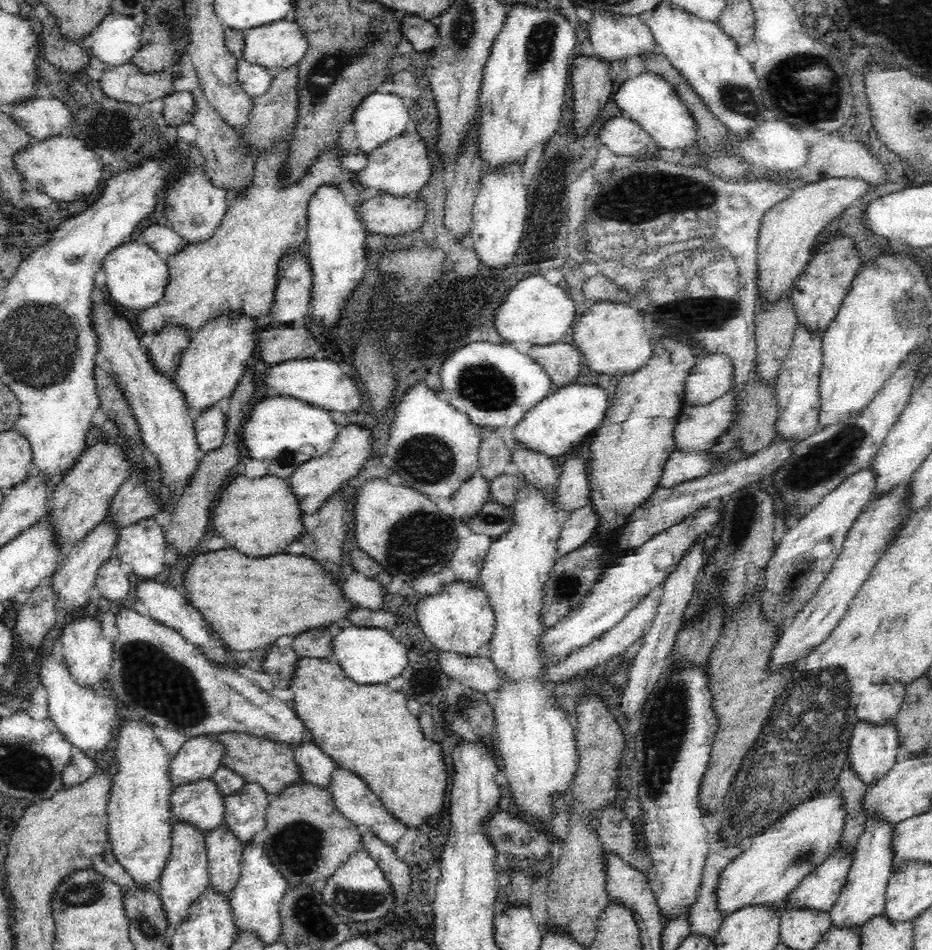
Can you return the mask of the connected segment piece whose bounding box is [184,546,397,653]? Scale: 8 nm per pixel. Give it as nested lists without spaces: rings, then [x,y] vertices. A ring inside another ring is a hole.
[[[228,547],[196,554],[194,560],[190,560],[190,568],[184,572],[184,588],[188,592],[188,604],[198,608],[204,616],[204,620],[212,626],[212,630],[220,636],[222,647],[232,652],[246,652],[256,650],[260,646],[272,645],[280,636],[304,632],[310,628],[326,628],[344,621],[352,622],[352,627],[358,628],[384,628],[394,632],[397,624],[397,616],[387,610],[370,610],[362,606],[352,606],[352,603],[344,599],[342,589],[338,582],[332,582],[316,562],[304,556],[294,554],[270,554],[262,558],[248,558],[244,554],[236,554],[234,549]]]

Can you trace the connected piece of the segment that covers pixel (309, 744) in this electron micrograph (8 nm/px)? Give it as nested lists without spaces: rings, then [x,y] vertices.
[[[304,732],[301,742],[295,748],[296,763],[303,772],[299,781],[301,784],[318,785],[321,788],[328,788],[331,782],[332,772],[337,765],[335,761],[326,755],[309,732]]]

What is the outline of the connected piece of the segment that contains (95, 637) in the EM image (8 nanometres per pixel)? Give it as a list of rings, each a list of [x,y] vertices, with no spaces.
[[[76,616],[62,630],[63,657],[68,670],[71,670],[75,681],[83,683],[84,686],[98,684],[98,688],[100,688],[100,682],[106,684],[104,678],[110,670],[114,649],[109,641],[104,642],[104,636],[100,636],[101,630],[101,623],[92,616]]]

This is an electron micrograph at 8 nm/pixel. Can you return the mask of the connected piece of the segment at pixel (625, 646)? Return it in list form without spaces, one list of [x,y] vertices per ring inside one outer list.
[[[646,595],[632,610],[625,614],[616,626],[612,626],[610,630],[606,630],[604,634],[594,638],[590,644],[574,649],[563,661],[552,665],[551,669],[547,670],[547,678],[551,679],[551,682],[558,683],[575,675],[582,675],[590,668],[605,663],[613,657],[619,656],[622,652],[630,652],[644,636],[646,629],[652,624],[658,612],[658,604],[660,604],[658,598],[650,598]]]

